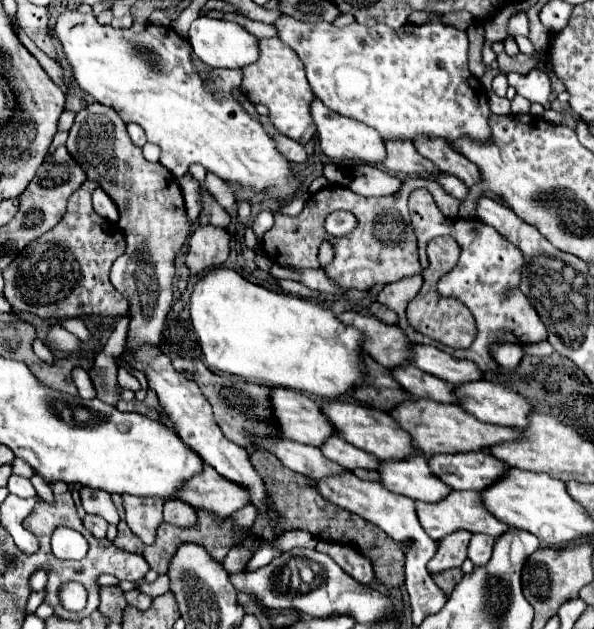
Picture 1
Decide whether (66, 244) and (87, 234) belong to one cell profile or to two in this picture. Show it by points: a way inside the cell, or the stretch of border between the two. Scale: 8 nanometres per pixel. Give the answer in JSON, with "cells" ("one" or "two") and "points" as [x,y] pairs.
{"cells":"one","points":[[72,237]]}

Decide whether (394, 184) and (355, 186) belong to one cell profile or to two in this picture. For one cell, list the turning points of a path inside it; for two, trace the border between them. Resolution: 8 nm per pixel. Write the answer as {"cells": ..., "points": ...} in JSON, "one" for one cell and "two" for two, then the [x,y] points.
{"cells":"one","points":[[371,189]]}

